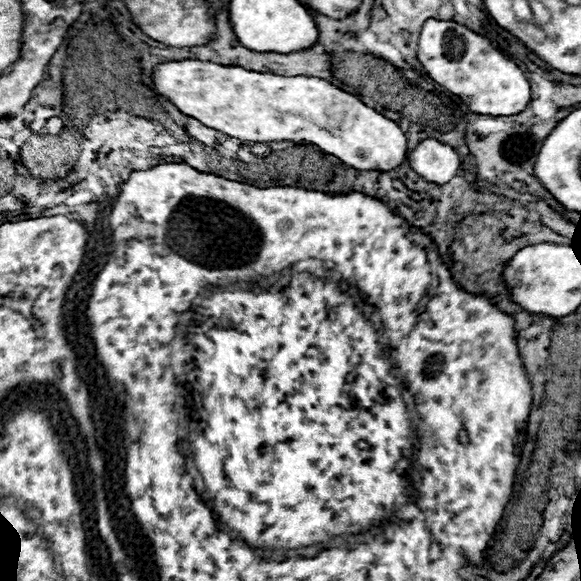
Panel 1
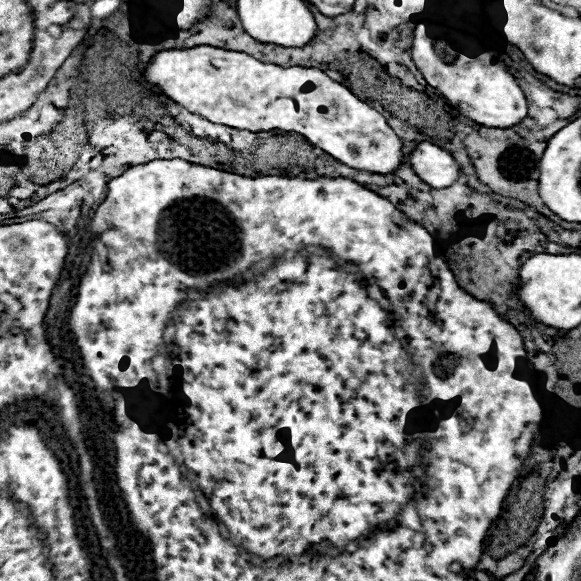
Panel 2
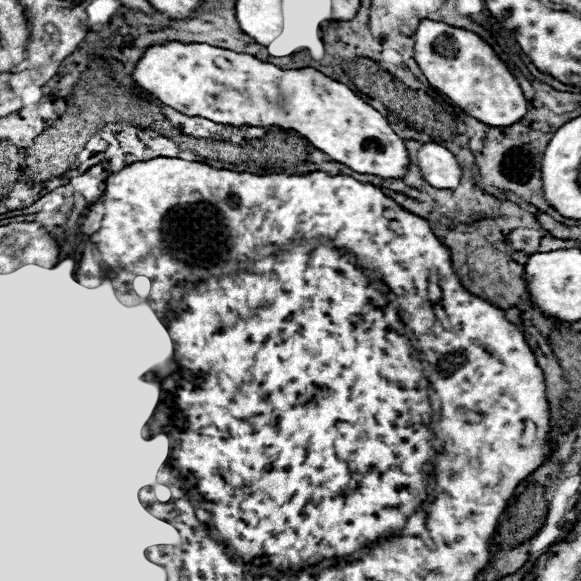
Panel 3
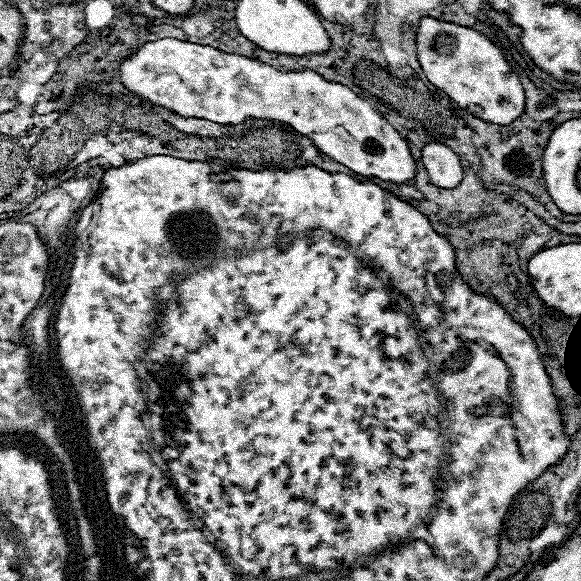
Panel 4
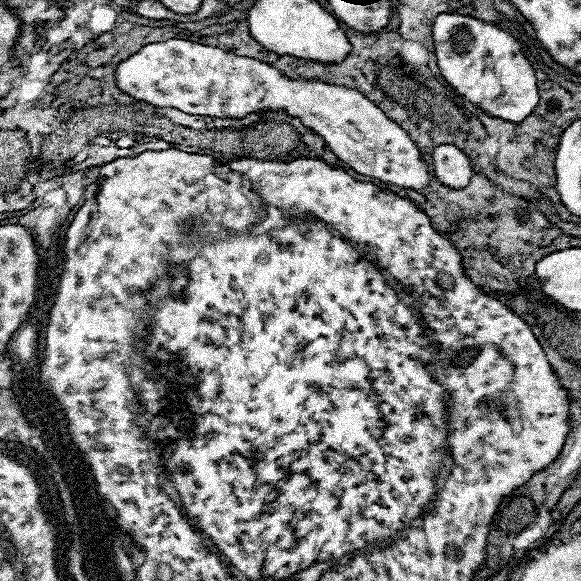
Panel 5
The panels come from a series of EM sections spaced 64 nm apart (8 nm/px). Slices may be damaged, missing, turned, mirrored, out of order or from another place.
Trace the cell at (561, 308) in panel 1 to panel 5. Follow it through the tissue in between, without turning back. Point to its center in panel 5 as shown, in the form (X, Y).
(578, 278)

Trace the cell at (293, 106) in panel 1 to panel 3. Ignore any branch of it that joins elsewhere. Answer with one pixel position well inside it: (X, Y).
(231, 88)

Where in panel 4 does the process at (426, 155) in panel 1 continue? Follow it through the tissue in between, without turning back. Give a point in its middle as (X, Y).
(444, 167)

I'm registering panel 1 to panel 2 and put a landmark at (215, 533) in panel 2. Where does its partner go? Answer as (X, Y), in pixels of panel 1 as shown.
(211, 539)

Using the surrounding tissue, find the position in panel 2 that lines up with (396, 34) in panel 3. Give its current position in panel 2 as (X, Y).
(396, 34)

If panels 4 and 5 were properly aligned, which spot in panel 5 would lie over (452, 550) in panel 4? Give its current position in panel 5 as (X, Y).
(441, 539)

